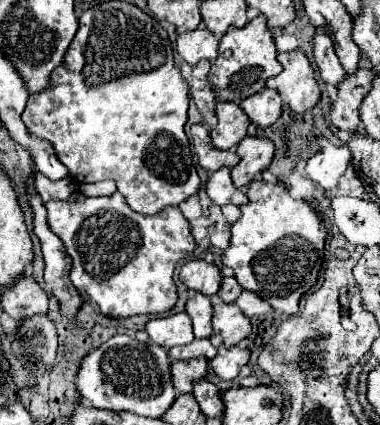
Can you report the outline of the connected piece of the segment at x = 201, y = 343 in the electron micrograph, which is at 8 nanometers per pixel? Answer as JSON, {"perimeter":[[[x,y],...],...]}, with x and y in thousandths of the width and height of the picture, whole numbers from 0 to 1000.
{"perimeter":[[[511,795],[500,809],[489,814],[458,814],[447,819],[447,842],[453,847],[479,847],[479,842],[511,842],[511,838],[537,838],[547,847],[558,847],[558,838],[568,833],[568,819],[553,809],[553,800],[521,800]]]}

